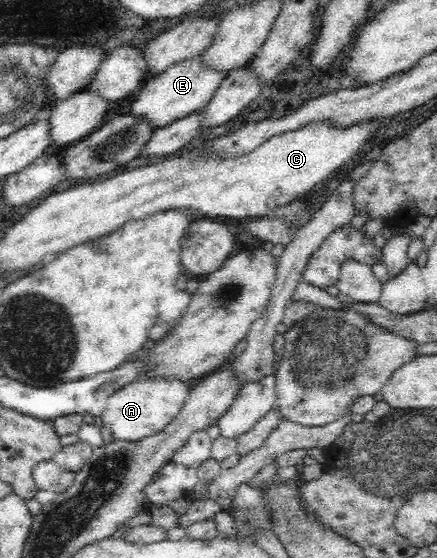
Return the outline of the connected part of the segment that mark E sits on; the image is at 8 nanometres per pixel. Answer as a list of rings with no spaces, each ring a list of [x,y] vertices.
[[[201,56],[177,62],[165,72],[146,79],[141,86],[141,91],[132,102],[128,114],[147,119],[157,129],[167,126],[173,121],[205,108],[226,76],[227,72],[219,72],[214,68],[204,66]]]

